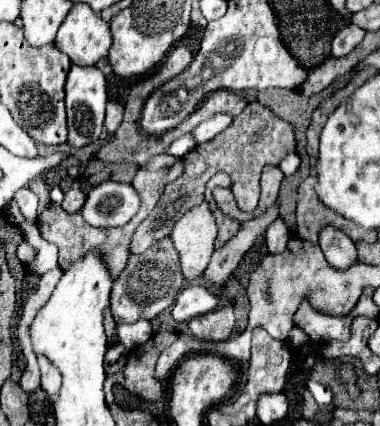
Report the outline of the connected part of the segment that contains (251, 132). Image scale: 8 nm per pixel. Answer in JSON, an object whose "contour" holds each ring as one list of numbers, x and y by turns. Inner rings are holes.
{"contour":[[250,102,246,110,234,118,234,122,222,130,216,138,198,144,194,150,190,150,182,162,184,162,184,174,170,182,158,202,158,206,152,210,152,214,136,228,132,242,130,242,130,254,140,254,160,242,162,238,170,236,174,224,182,218,186,210,192,206,198,206,204,202,204,186,216,172,226,172,232,178,234,184,234,196,238,202,238,208,244,212,252,212,258,206,258,180,260,172,268,164,278,164,286,150,296,150,296,138,294,130,288,122,276,118,270,110,266,110,258,102]]}

